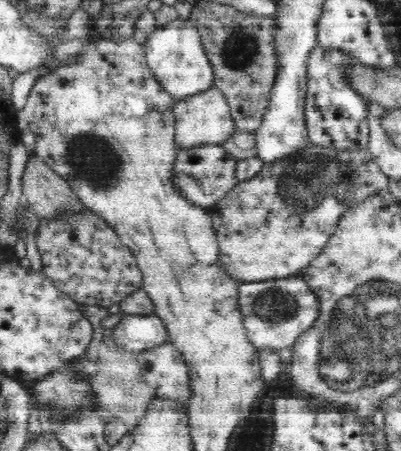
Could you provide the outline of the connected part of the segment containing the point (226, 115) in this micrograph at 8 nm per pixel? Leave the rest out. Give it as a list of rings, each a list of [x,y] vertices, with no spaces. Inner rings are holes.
[[[215,87],[178,100],[173,112],[175,115],[175,146],[178,150],[208,144],[220,145],[228,140],[236,130],[229,104],[222,91]]]

